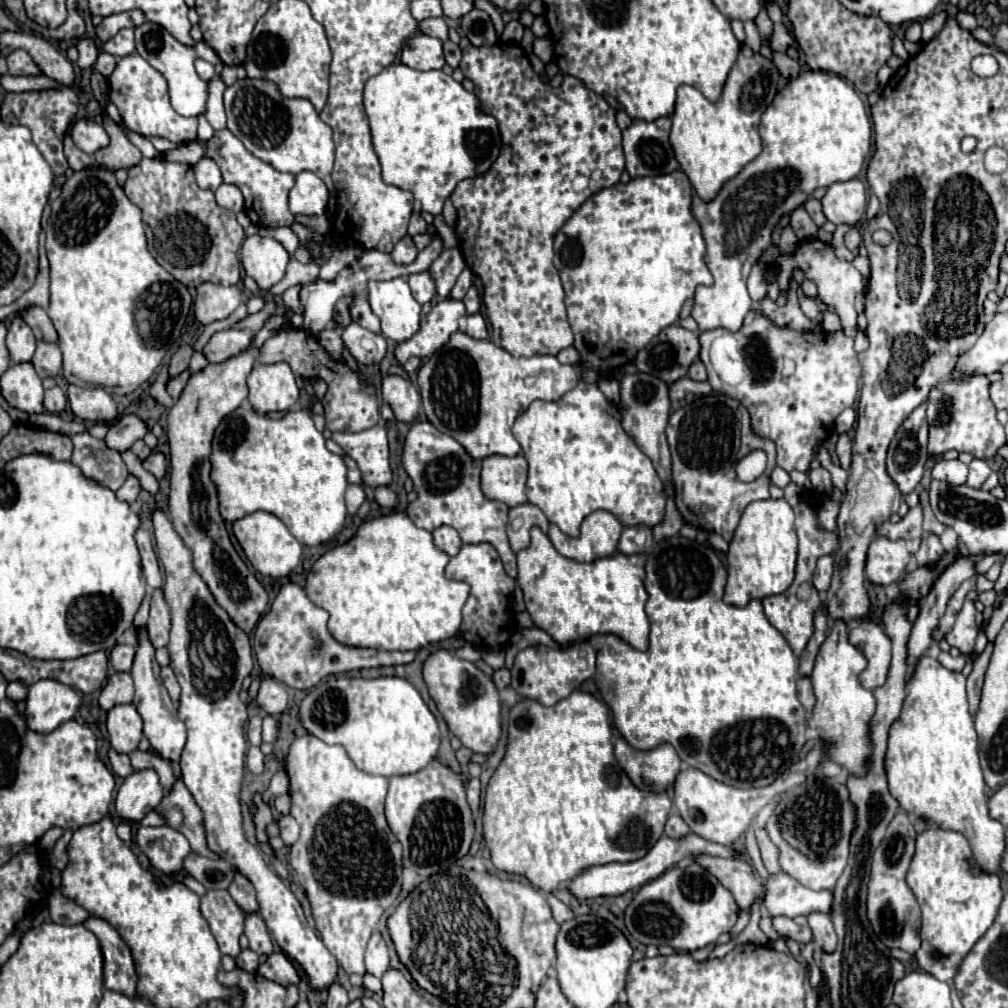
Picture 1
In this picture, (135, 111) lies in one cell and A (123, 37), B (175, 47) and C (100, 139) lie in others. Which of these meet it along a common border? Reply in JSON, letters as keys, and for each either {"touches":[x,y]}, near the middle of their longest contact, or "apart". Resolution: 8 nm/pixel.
{"A":{"touches":[126,55]},"B":{"touches":[166,84]},"C":"apart"}

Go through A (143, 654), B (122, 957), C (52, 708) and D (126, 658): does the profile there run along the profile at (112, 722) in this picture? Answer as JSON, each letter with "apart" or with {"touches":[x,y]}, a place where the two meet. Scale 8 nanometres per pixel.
{"A":{"touches":[140,716]},"B":"apart","C":"apart","D":"apart"}

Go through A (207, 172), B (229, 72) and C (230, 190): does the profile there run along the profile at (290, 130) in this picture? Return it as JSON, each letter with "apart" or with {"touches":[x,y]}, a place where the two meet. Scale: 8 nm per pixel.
{"A":"apart","B":{"touches":[236,81]},"C":"apart"}

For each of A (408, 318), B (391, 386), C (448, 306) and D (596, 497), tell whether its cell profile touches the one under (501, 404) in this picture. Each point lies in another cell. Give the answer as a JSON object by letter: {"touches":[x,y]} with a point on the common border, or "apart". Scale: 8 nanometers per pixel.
{"A":"apart","B":{"touches":[420,396]},"C":{"touches":[444,343]},"D":{"touches":[529,405]}}

